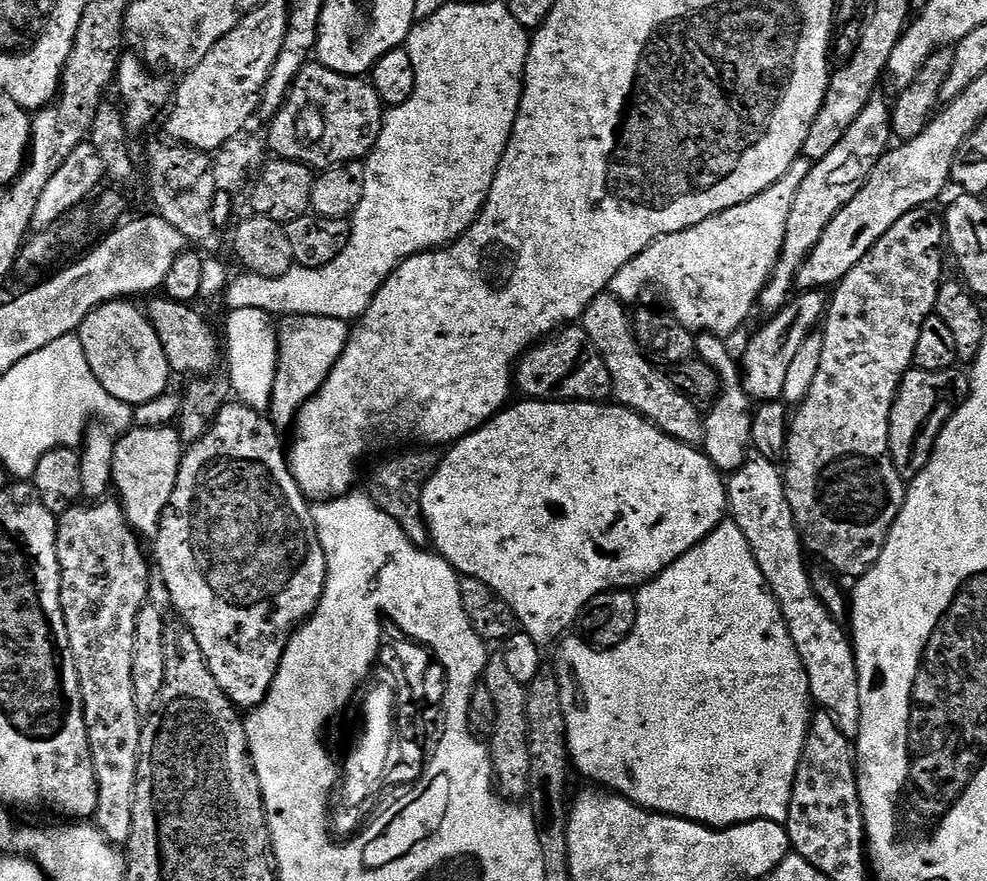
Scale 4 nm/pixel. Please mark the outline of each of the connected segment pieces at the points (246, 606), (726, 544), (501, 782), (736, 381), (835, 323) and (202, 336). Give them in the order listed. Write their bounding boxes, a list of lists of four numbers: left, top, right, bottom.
[[154,402,328,710],[554,522,814,828],[482,652,530,802],[696,332,753,474],[782,206,946,578],[146,294,222,378]]

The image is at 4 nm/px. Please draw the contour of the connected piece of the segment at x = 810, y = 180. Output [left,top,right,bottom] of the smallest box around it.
[759,98,892,314]

